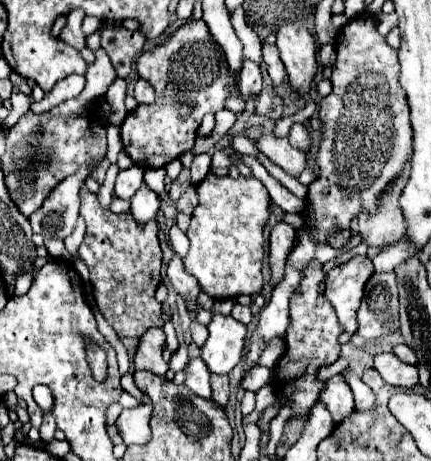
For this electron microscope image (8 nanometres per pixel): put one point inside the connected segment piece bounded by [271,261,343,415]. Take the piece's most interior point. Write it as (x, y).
(311, 339)

